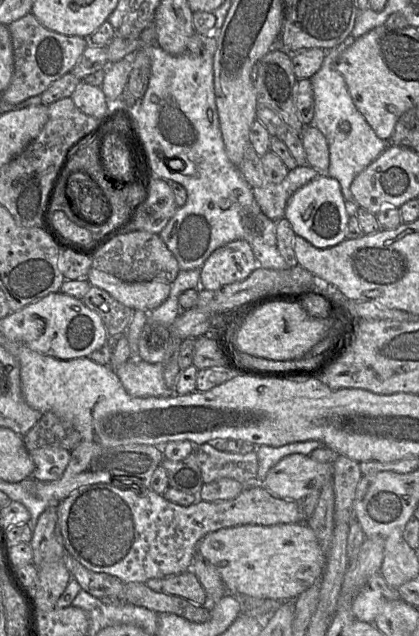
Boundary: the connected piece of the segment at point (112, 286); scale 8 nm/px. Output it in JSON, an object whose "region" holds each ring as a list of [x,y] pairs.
{"region":[[[92,267],[86,279],[91,286],[105,290],[121,304],[147,313],[160,306],[170,294],[171,283],[160,281],[125,282]]]}

